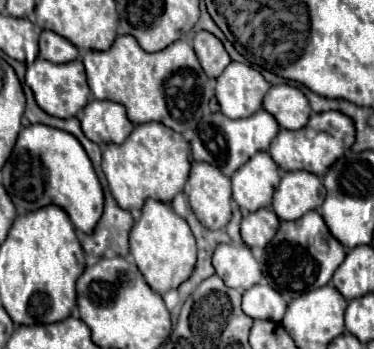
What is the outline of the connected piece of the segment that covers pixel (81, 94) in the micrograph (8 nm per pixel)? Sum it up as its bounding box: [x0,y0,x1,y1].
[26,59,90,119]

